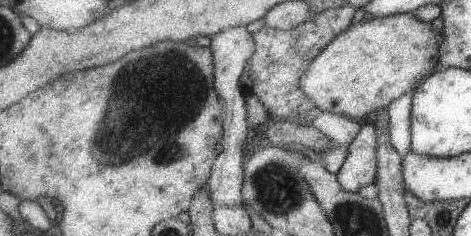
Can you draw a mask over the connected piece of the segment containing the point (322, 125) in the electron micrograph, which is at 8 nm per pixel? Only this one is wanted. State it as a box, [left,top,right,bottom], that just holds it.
[309,111,362,145]

